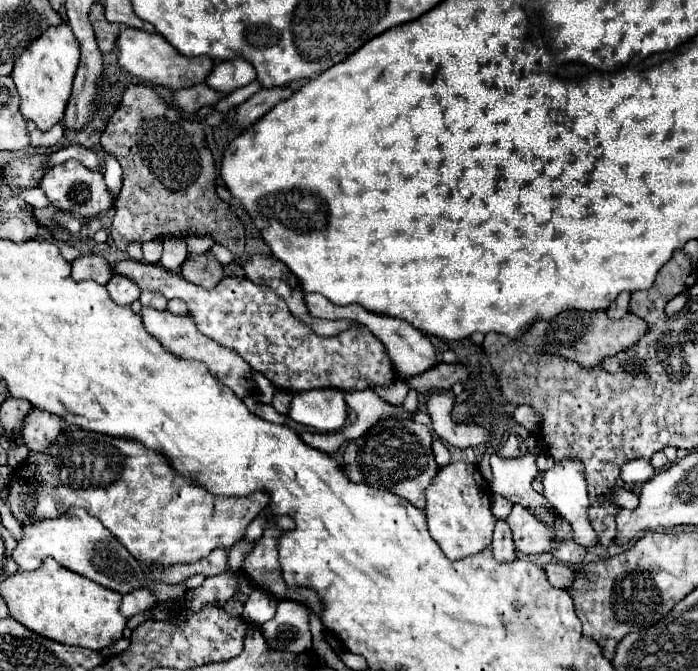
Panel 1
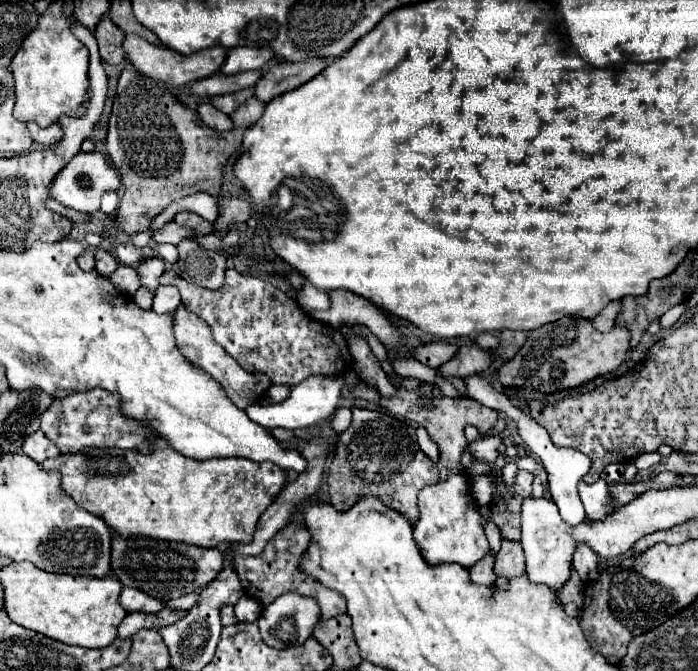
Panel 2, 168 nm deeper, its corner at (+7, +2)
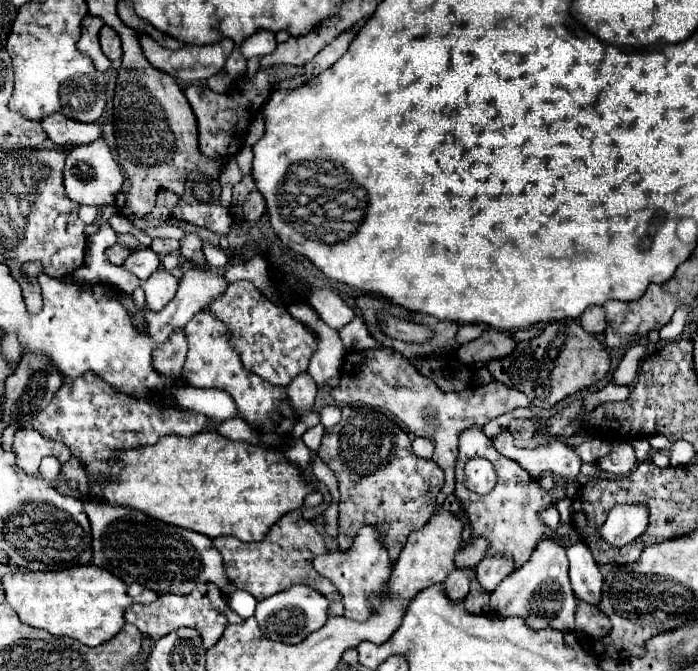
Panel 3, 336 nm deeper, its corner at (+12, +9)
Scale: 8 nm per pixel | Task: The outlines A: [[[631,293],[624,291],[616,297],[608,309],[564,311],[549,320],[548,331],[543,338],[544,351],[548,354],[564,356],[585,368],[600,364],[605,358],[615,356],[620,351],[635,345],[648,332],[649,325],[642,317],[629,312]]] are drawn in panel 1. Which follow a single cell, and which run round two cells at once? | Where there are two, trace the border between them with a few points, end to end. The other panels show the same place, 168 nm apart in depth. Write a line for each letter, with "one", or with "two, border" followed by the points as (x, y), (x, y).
A: two, border (605, 309), (605, 312), (613, 319), (617, 319), (629, 312)

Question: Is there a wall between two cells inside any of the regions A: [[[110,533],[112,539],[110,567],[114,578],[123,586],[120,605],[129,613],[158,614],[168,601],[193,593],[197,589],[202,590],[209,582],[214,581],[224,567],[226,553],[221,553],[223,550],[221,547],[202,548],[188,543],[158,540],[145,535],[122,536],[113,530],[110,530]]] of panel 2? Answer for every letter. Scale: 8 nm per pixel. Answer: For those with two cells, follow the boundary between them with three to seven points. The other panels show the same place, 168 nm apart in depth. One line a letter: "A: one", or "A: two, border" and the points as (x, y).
A: two, border (123, 587), (129, 586), (142, 590), (163, 604)

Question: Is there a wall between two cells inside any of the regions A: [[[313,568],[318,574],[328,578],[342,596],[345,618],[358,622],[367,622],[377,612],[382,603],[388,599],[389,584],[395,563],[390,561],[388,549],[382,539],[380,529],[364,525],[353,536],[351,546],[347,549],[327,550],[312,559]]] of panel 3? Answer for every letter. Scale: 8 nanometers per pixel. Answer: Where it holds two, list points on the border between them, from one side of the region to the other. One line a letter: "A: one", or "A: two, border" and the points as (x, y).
A: one

